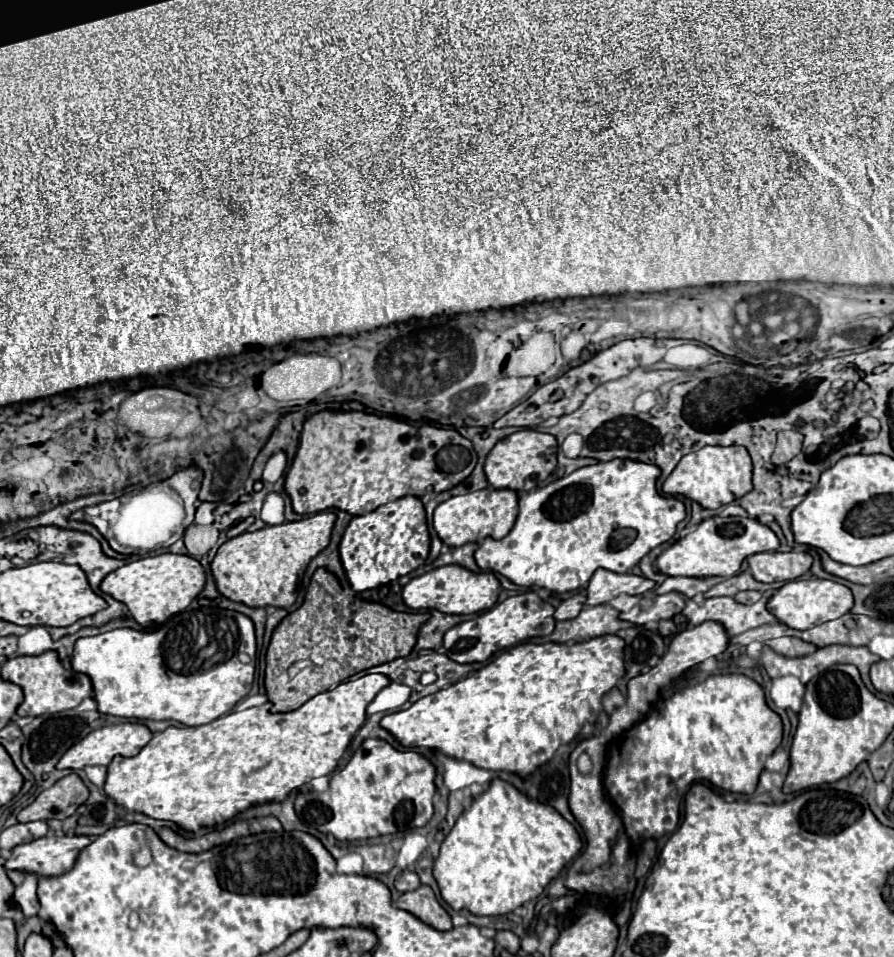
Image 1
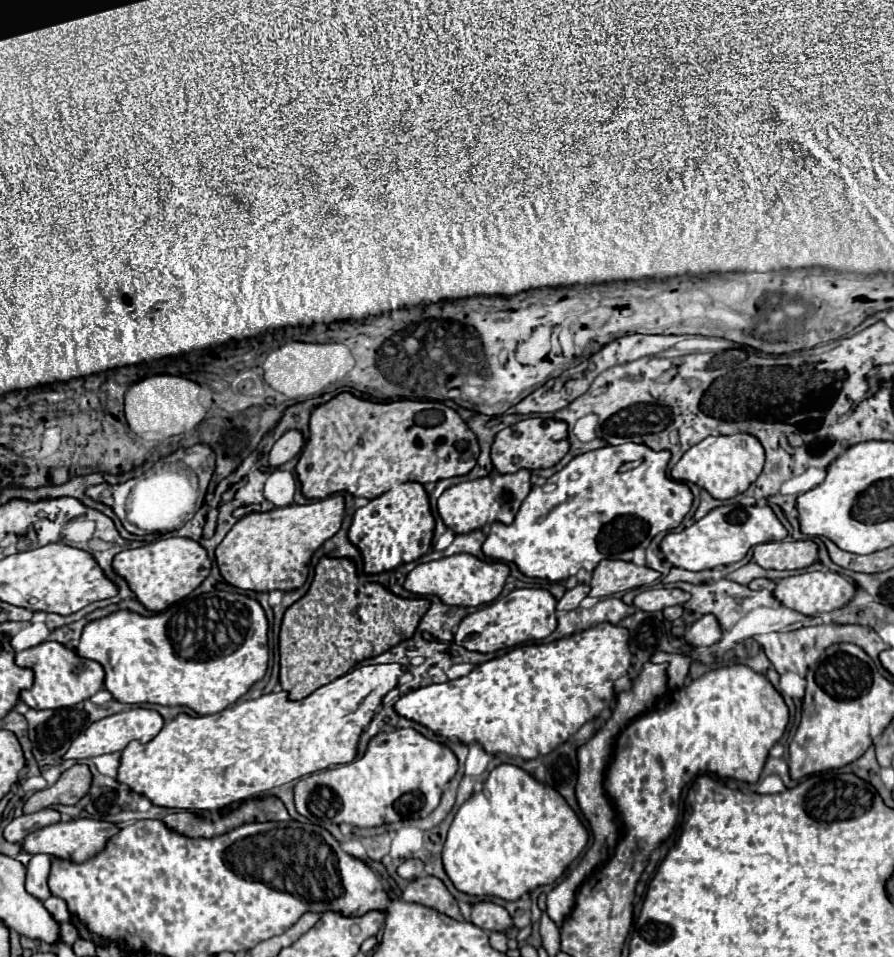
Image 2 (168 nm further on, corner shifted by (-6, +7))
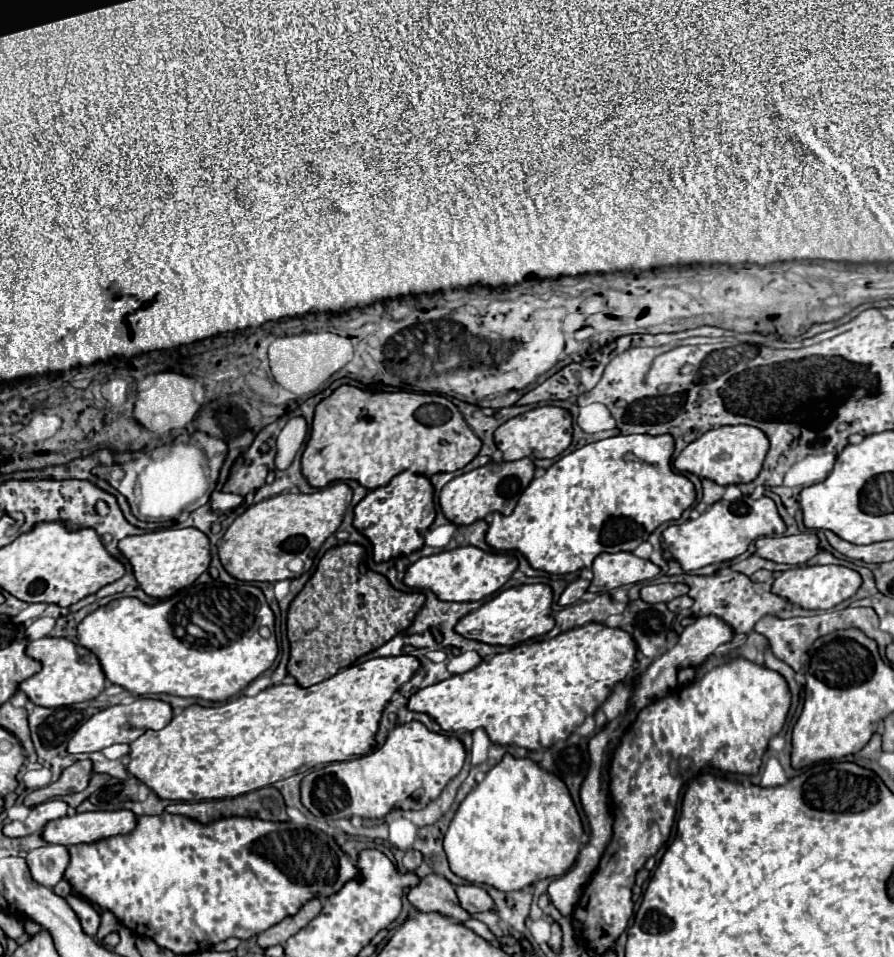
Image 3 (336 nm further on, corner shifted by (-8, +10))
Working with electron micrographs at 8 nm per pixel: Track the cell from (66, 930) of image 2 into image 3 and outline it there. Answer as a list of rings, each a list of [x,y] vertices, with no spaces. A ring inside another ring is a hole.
[[[69,894],[67,896],[67,902],[69,906],[73,906],[73,912],[77,914],[79,922],[81,922],[81,928],[87,936],[95,936],[97,934],[97,928],[99,928],[99,912],[83,898],[75,896],[75,894]]]

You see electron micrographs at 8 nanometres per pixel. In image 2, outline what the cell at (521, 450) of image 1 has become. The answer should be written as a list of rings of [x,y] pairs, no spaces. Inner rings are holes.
[[[529,417],[511,427],[501,429],[491,445],[491,459],[499,473],[515,473],[519,469],[543,469],[559,463],[569,451],[567,423],[549,417]]]

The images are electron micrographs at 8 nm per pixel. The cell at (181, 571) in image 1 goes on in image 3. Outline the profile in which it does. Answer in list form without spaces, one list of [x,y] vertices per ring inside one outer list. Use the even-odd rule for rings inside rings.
[[[167,528],[141,536],[129,536],[119,542],[119,550],[133,566],[139,588],[147,596],[157,600],[171,598],[175,592],[191,586],[209,568],[211,562],[209,540],[197,528],[181,528],[181,530]]]

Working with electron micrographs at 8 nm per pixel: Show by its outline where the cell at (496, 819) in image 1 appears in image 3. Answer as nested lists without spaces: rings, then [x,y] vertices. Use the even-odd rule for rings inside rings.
[[[505,754],[503,760],[487,772],[485,780],[477,784],[457,808],[455,818],[451,820],[445,834],[443,848],[451,870],[459,878],[471,884],[489,884],[497,890],[513,892],[523,890],[525,886],[531,886],[539,880],[565,874],[577,860],[581,836],[583,824],[565,784],[557,776],[541,770],[533,760]]]

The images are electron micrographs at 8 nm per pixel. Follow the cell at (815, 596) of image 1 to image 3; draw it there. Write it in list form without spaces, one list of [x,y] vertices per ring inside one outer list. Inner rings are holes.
[[[799,566],[781,572],[773,582],[773,594],[807,610],[831,610],[843,600],[855,596],[861,586],[861,576],[845,566]]]

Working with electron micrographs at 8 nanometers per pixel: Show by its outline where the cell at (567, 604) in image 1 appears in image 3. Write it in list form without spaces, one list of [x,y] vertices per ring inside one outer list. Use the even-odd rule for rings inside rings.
[[[579,578],[579,580],[571,582],[571,584],[565,588],[565,592],[561,594],[559,604],[561,604],[561,606],[569,606],[569,604],[579,602],[579,600],[581,600],[581,596],[587,592],[587,588],[589,588],[589,582],[587,582],[587,580],[583,580],[583,578]]]

